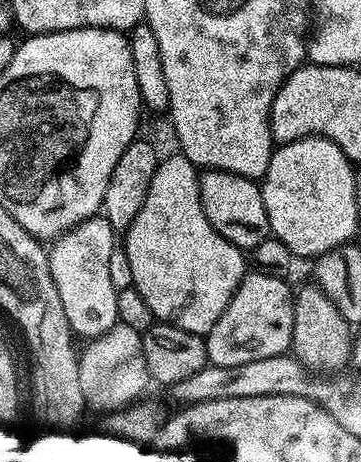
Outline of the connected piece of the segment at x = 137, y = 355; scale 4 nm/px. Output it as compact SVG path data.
M116 322L105 334L90 341L87 349L79 352L78 376L81 377L83 403L98 414L112 414L134 405L151 380L145 366L143 337L133 326Z

